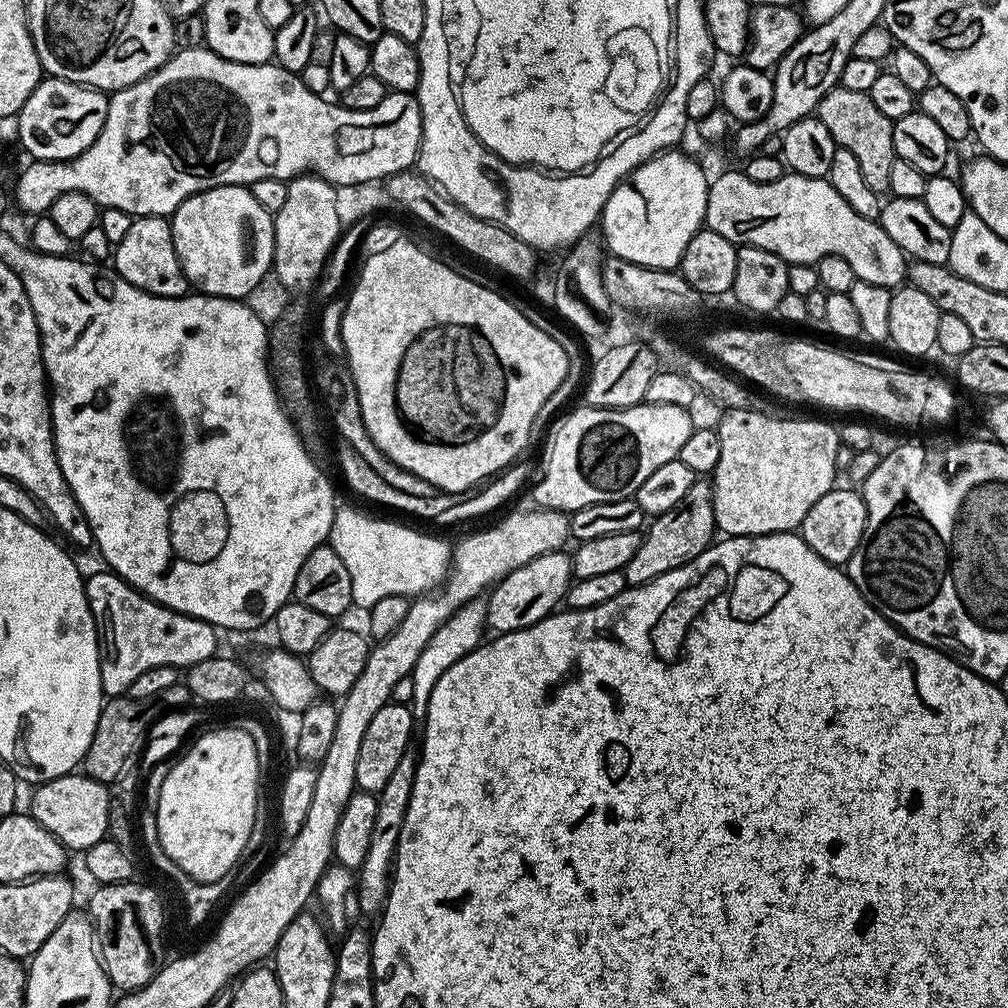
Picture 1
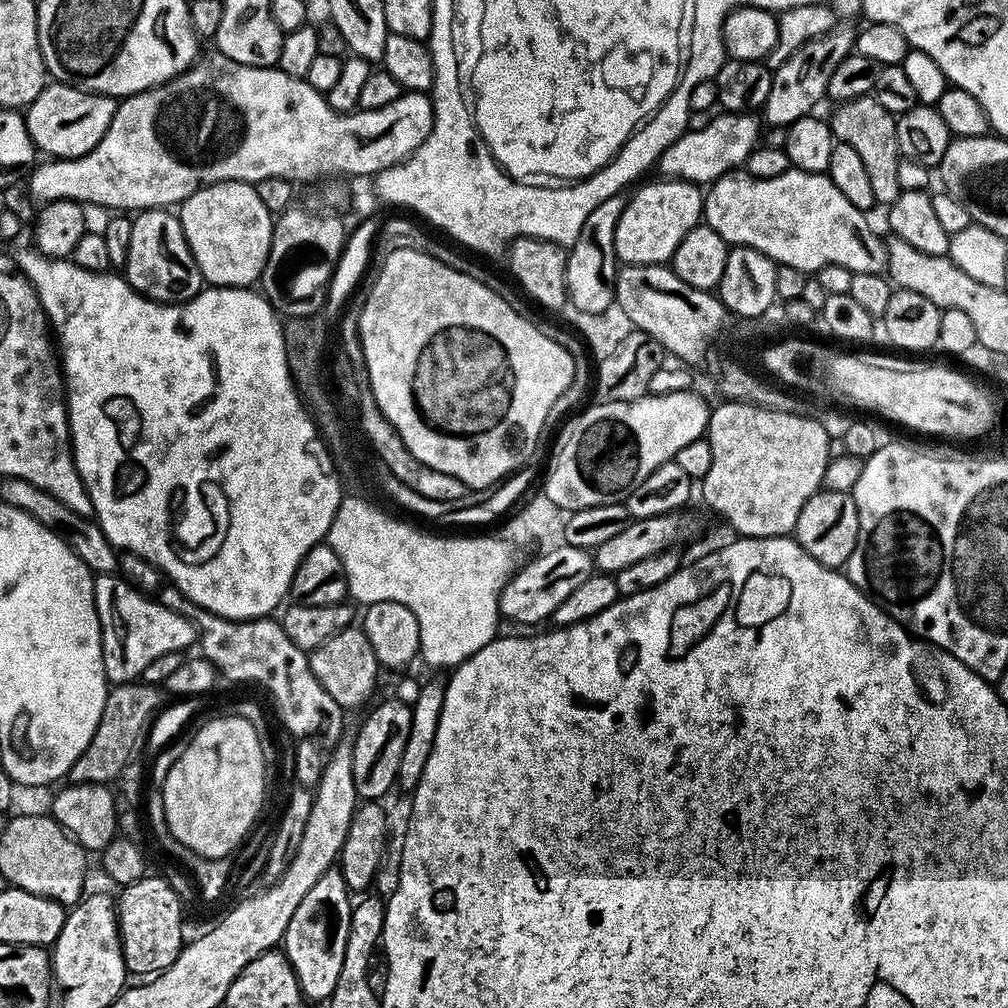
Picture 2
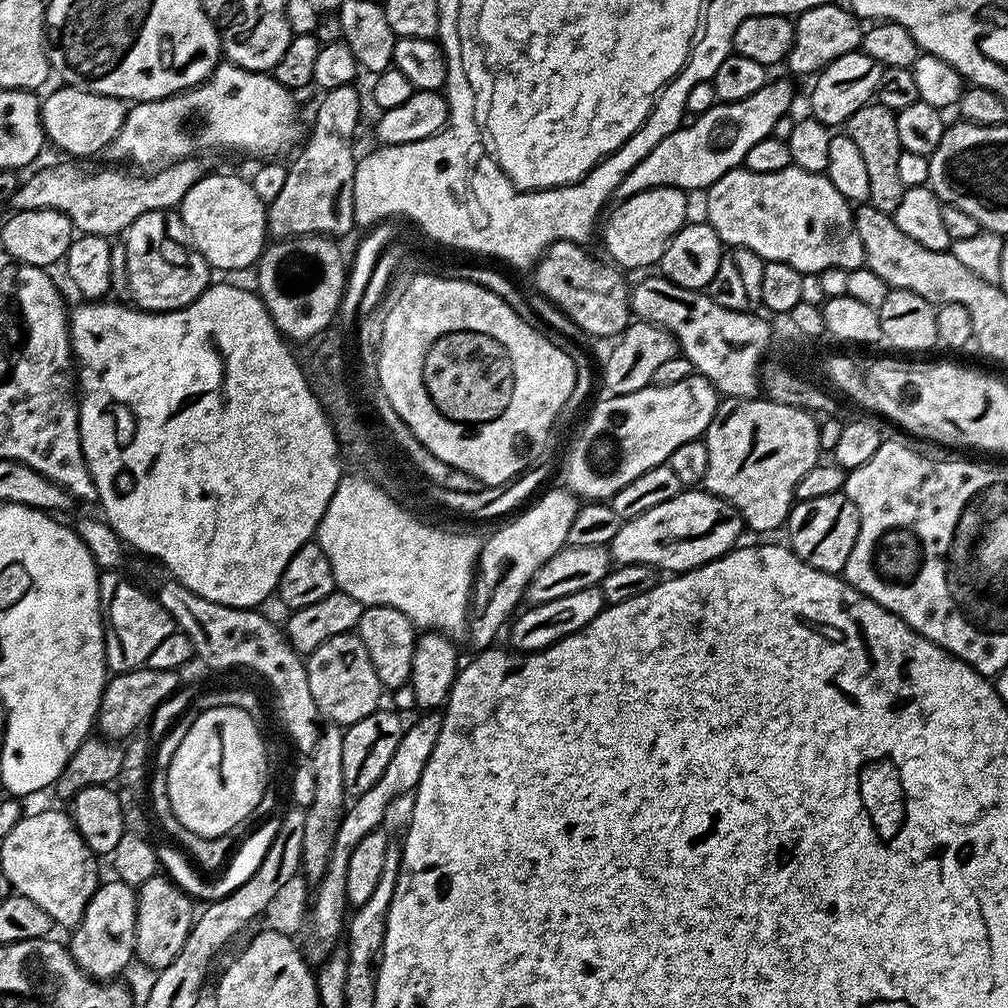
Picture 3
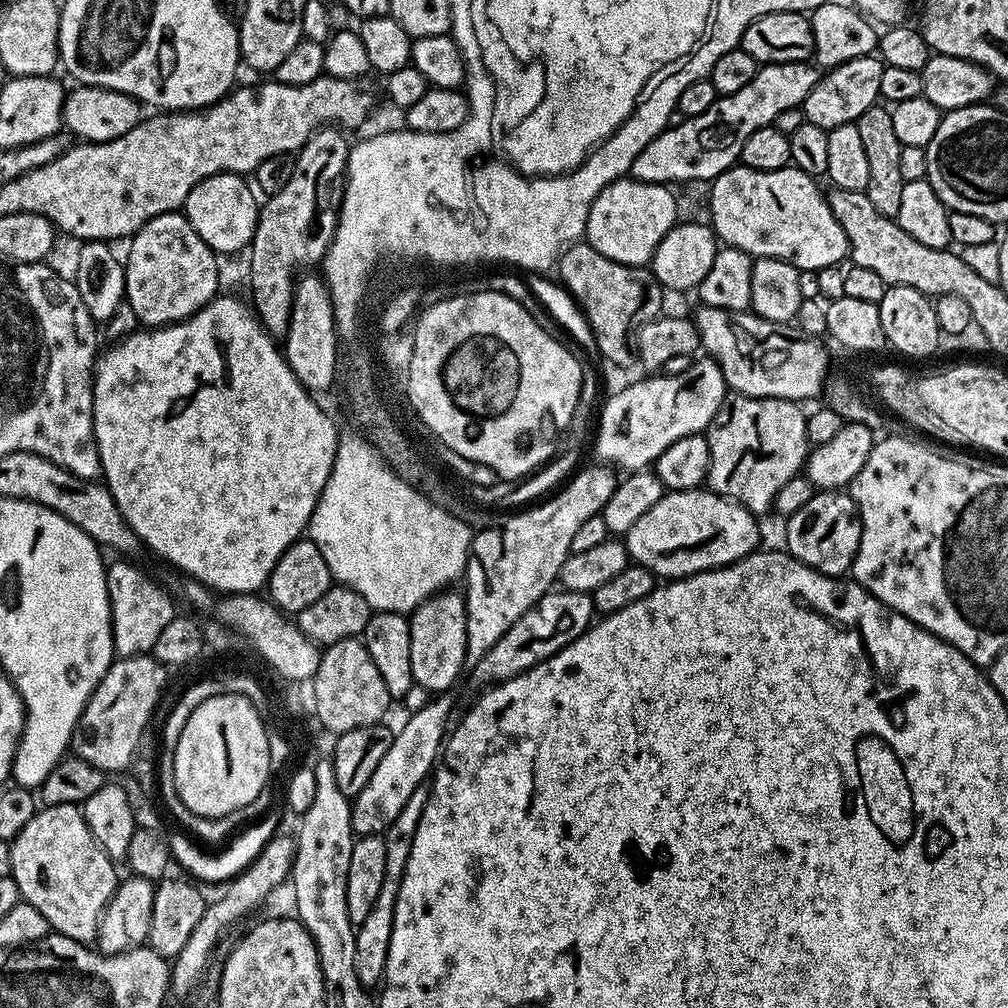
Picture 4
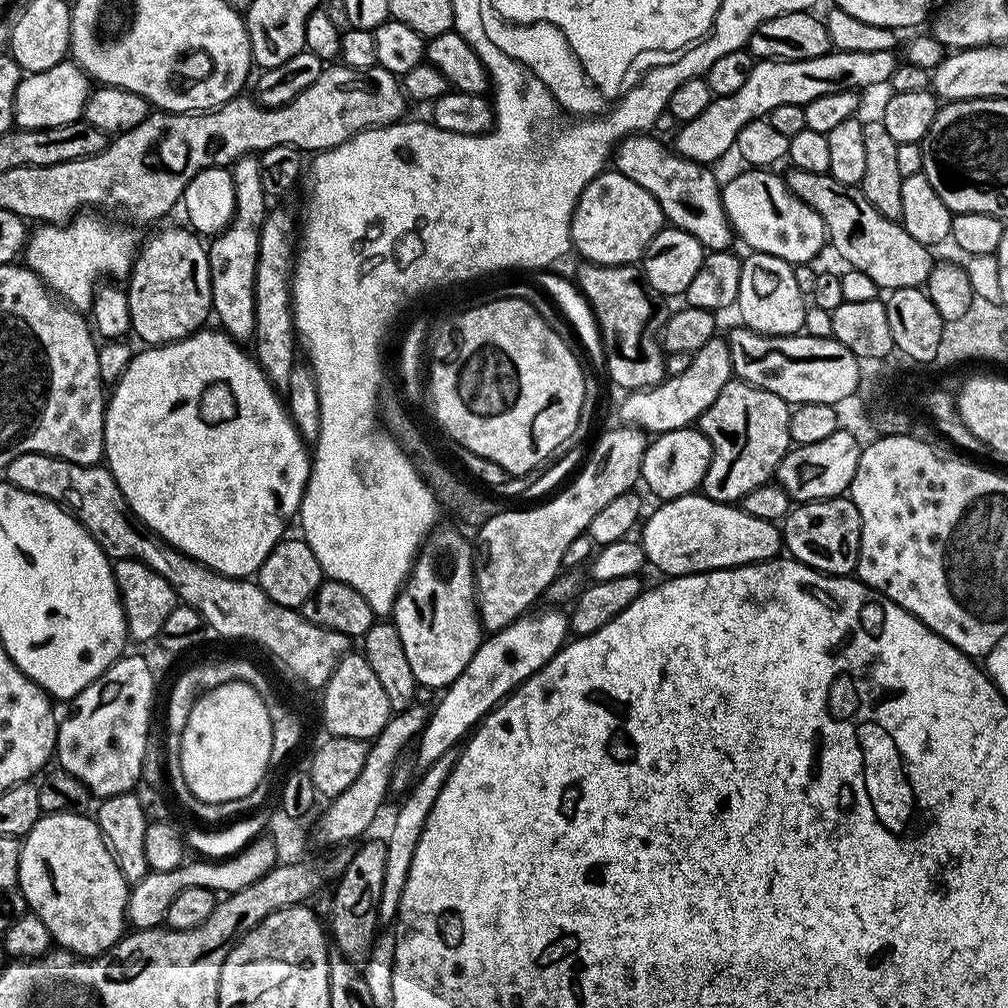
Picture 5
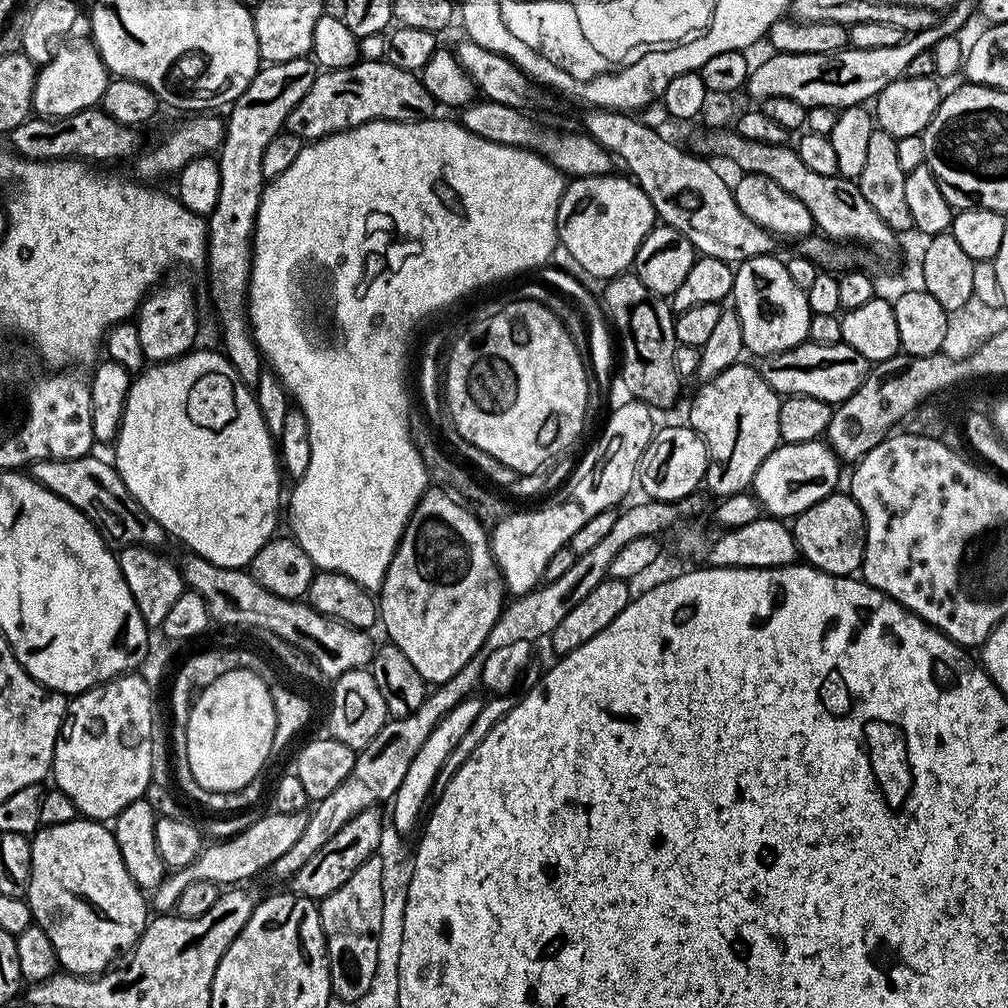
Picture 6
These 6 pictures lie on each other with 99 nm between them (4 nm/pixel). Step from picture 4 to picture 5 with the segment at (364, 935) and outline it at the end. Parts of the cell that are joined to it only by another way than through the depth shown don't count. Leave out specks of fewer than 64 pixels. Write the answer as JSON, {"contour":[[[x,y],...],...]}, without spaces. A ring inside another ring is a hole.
{"contour":[[[455,751],[442,754],[426,769],[419,773],[420,781],[416,785],[411,785],[412,793],[399,801],[398,819],[395,823],[395,831],[386,842],[386,870],[384,871],[384,881],[382,882],[382,898],[380,899],[380,919],[381,925],[391,925],[395,921],[400,911],[400,899],[402,890],[406,886],[406,878],[410,874],[410,862],[414,862],[414,850],[418,850],[418,838],[422,838],[422,830],[426,826],[426,818],[430,818],[430,810],[438,802],[438,794],[442,794],[442,786],[452,773],[452,767],[456,764],[457,753]]]}

